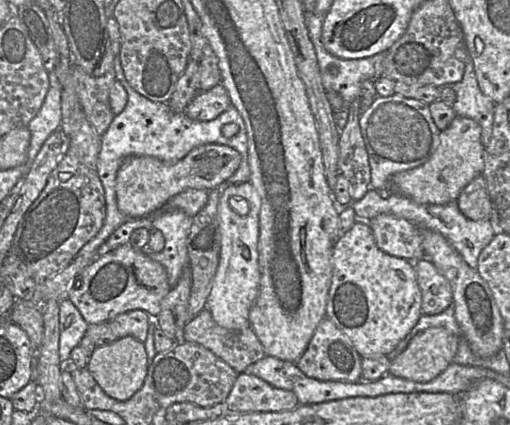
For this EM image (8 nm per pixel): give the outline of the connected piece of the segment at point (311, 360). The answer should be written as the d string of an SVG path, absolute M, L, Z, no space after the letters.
M326 316L317 326L302 357L296 366L308 377L320 381L355 383L362 378L362 357L348 337Z

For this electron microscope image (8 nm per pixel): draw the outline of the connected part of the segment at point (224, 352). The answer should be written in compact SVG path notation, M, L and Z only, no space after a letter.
M204 308L194 319L186 324L180 339L184 342L200 344L209 349L238 374L243 373L248 366L262 360L266 356L262 344L251 327L243 330L229 330L220 327L214 321L207 308Z

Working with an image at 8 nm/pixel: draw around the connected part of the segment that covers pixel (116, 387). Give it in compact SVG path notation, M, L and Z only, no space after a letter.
M132 336L117 339L106 346L96 347L87 363L88 371L102 390L118 401L130 399L142 387L148 367L144 343Z

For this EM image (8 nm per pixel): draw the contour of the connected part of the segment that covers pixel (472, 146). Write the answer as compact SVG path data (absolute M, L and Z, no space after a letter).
M456 115L439 135L439 144L424 164L394 174L390 179L391 191L397 191L414 202L444 205L457 200L462 190L478 175L483 175L485 147L481 143L481 127L473 119Z

